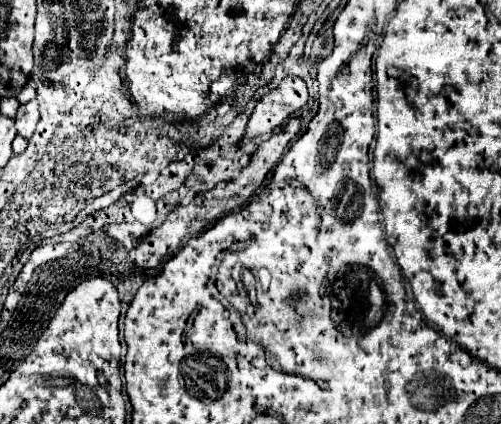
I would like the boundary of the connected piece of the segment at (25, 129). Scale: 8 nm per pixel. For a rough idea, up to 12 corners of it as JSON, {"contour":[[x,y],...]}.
{"contour":[[38,102],[22,104],[16,114],[16,130],[30,138],[38,124]]}

